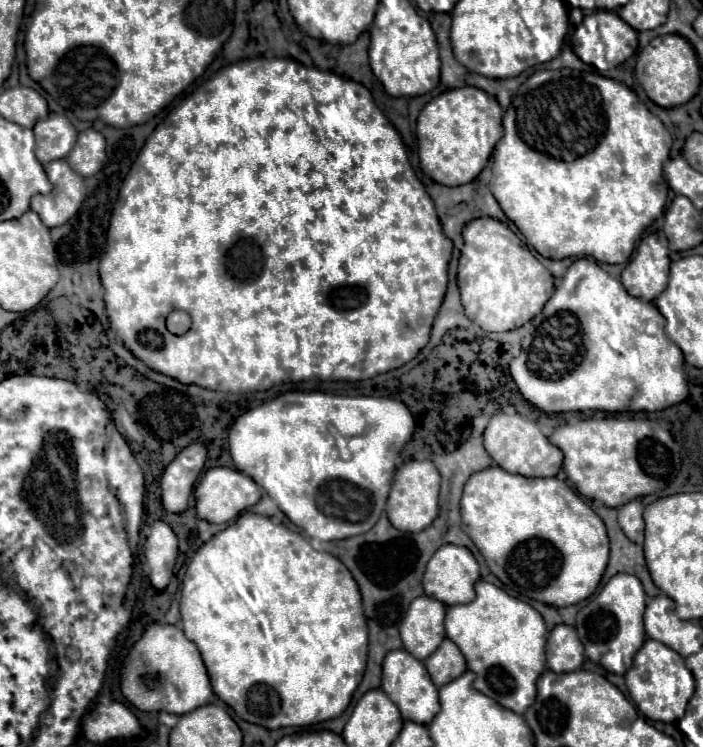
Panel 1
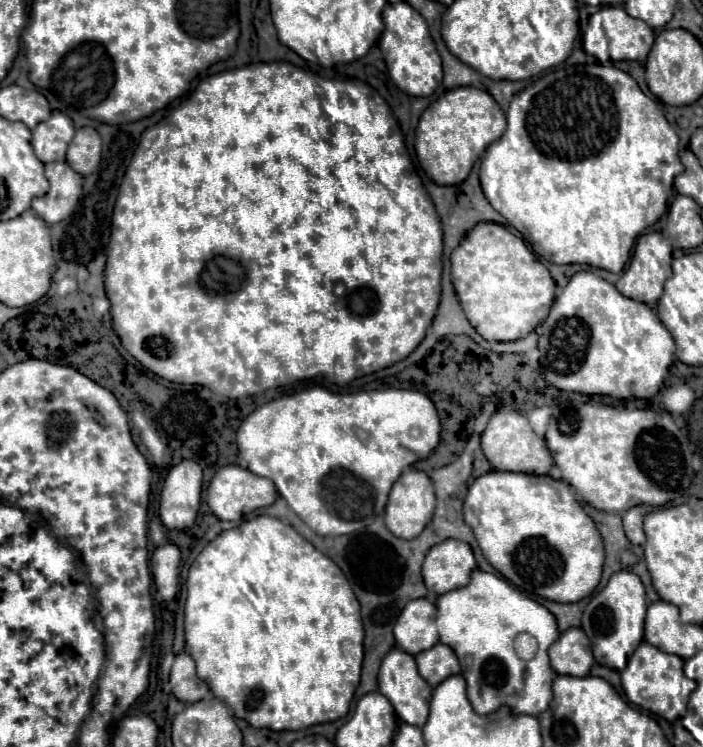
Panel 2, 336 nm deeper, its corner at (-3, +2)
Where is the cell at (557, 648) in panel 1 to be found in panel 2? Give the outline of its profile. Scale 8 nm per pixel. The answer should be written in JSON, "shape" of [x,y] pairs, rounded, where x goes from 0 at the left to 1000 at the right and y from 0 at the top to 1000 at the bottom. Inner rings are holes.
{"shape":[[[809,841],[781,870],[784,894],[804,905],[835,905],[844,892],[841,859],[826,841]]]}

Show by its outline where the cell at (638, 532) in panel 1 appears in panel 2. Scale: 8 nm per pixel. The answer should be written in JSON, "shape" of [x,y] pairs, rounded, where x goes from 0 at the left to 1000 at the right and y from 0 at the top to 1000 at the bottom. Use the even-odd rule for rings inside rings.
{"shape":[[[900,677],[886,688],[886,704],[889,715],[898,728],[915,731],[917,726],[917,712],[915,712],[915,691],[917,691],[917,677]]]}

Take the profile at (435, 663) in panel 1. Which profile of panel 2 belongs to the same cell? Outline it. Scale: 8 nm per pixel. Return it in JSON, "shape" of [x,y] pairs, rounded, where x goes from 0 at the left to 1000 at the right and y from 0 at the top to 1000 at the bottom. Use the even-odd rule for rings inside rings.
{"shape":[[[619,862],[610,870],[602,870],[590,878],[596,902],[607,910],[613,921],[619,921],[624,913],[630,913],[639,905],[647,905],[656,900],[656,892],[639,865]]]}

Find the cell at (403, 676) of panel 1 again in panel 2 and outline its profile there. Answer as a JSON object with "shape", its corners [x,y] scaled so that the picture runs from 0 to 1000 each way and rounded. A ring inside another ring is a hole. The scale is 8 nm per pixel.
{"shape":[[[559,867],[542,886],[539,894],[539,926],[545,932],[553,934],[553,940],[562,945],[565,959],[587,972],[602,972],[602,967],[607,967],[607,956],[610,956],[610,940],[613,940],[613,918],[607,918],[607,913],[602,913],[593,892],[590,892],[590,881],[568,867]]]}

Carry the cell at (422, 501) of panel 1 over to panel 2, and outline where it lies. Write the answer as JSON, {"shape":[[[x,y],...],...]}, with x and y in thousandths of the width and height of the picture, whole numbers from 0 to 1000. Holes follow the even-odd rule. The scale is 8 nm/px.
{"shape":[[[579,627],[556,653],[556,669],[550,669],[550,677],[548,677],[548,704],[565,720],[585,723],[602,712],[602,707],[616,691],[616,683],[619,683],[619,659],[610,637],[599,629]]]}

